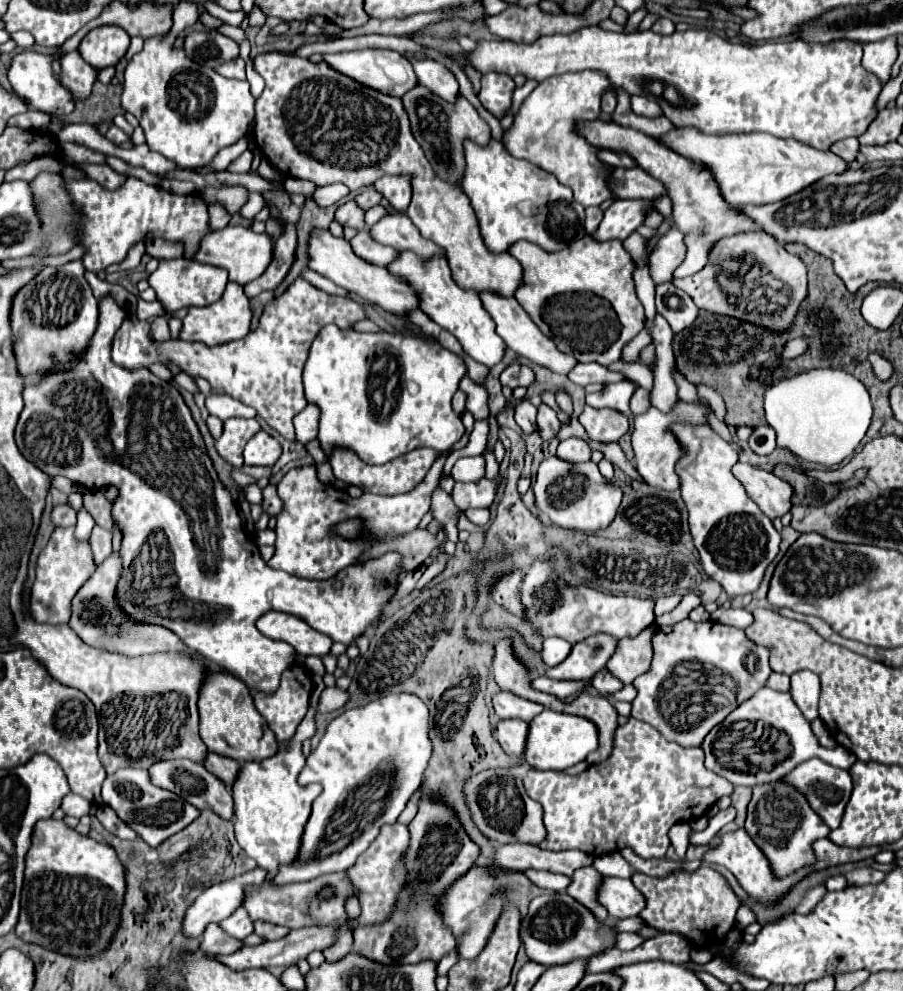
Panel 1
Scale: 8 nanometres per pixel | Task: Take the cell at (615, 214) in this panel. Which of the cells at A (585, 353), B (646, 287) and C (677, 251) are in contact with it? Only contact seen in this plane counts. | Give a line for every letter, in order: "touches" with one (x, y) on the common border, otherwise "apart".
A: touches (604, 240)
B: apart
C: apart

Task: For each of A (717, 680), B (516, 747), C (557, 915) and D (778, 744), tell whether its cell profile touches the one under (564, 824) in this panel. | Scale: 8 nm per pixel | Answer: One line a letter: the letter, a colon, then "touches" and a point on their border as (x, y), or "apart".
A: touches (662, 734)
B: apart
C: apart
D: touches (713, 771)

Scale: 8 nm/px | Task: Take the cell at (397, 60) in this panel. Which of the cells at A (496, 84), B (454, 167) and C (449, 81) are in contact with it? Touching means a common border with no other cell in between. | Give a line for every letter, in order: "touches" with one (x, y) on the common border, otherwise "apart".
A: apart
B: touches (409, 89)
C: touches (413, 71)

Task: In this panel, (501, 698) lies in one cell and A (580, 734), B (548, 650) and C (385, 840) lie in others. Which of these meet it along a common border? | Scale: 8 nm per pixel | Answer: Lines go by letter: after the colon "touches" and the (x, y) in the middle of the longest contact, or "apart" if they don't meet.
A: touches (535, 715)
B: apart
C: apart

